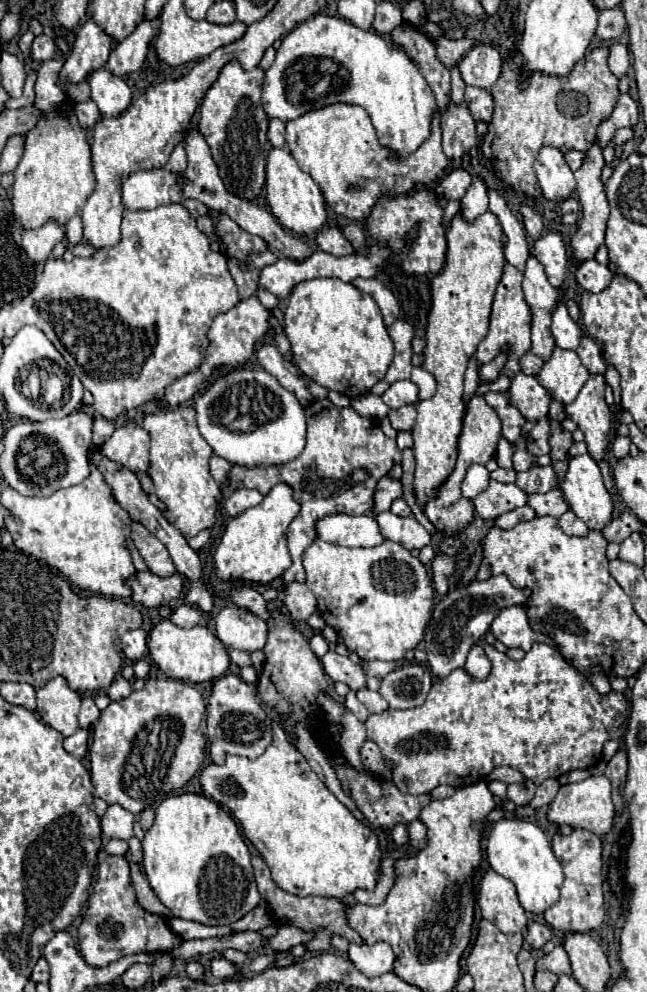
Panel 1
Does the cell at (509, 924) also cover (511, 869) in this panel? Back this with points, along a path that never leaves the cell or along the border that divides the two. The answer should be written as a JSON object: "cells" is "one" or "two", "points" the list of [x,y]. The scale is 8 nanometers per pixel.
{"cells":"two","points":[[488,867],[491,867],[497,874],[501,874],[501,876],[513,882],[517,889],[519,902],[530,916]]}

